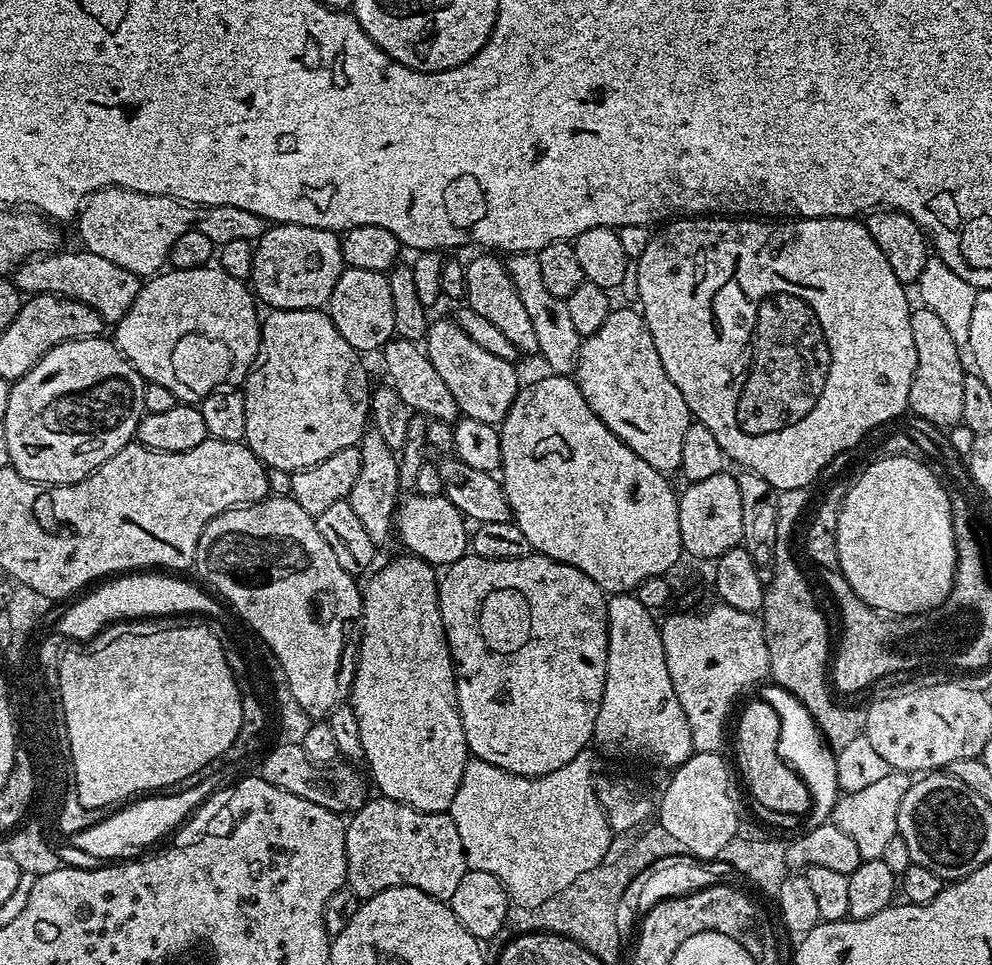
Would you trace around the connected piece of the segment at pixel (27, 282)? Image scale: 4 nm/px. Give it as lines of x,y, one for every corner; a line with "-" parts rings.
57,250
47,254
37,254
25,260
14,272
14,283
24,294
47,294
65,296
71,300
82,302
94,310
109,325
115,326
139,294
142,285
141,277
130,274
130,270
122,270
114,262
106,258
98,258
98,254
87,250
80,252
64,252

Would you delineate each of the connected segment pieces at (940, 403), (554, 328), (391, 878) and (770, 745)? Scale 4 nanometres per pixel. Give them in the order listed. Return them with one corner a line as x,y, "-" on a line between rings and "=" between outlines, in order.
923,306
912,308
910,334
914,338
916,369
910,382
908,407
911,415
933,424
936,428
949,430
962,421
962,382
966,375
964,364
960,361
961,345
950,338
945,324
934,314
934,310
=
512,254
507,257
506,267
514,282
514,290
518,290
518,298
522,298
522,307
534,325
534,334
538,337
538,356
548,363
547,371
558,376
572,376
576,371
576,355
580,353
582,337
571,325
566,300
554,298
550,290
542,282
542,273
538,270
538,262
532,254
=
376,794
365,799
362,807
355,809
347,821
344,837
346,838
346,886
366,901
374,894
387,888
410,886
430,894
436,900
447,902
454,894
458,882
462,882
462,874
469,871
466,854
462,850
462,838
458,838
458,826
454,826
448,812
423,812
414,810
414,806
406,806
402,802
394,802
390,798
=
753,698
748,705
740,712
740,721
736,724
736,764
740,767
740,772
744,775
744,784
748,787
748,792
764,808
769,808
772,812
781,812
784,816
800,816
812,807
812,798
808,793
806,782
779,754
779,718
773,706
766,701

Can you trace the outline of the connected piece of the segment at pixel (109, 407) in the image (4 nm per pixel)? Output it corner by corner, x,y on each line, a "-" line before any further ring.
104,336
67,340
58,346
54,346
22,379
12,384
10,402
6,409
6,418
2,421
2,427
6,430
6,447
10,449
10,466
15,472
22,474
22,478
26,478
35,484
77,484
79,480
89,476
95,468
105,464
114,454
118,454
118,450
122,450
127,444
133,443
136,427
141,416
145,413
145,383
145,379
136,372
134,366
120,352
115,343

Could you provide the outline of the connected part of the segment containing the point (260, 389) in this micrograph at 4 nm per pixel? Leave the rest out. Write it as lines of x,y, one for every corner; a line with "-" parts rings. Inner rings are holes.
277,308
267,314
269,316
263,317
260,326
260,357
258,363
252,368
242,384
244,401
246,402
246,434
243,443
247,444
248,449
264,463
265,468
277,468
294,473
303,468
318,466
318,462
330,458
330,454
338,454
338,450
355,448
359,445
370,424
369,404
373,389
370,385
368,386
368,372
364,369
363,362
360,361
363,360
361,353
357,352
354,346
350,346
350,342
346,342
346,338
342,338
342,334
338,334
338,330
327,311
318,308
303,308
302,310

